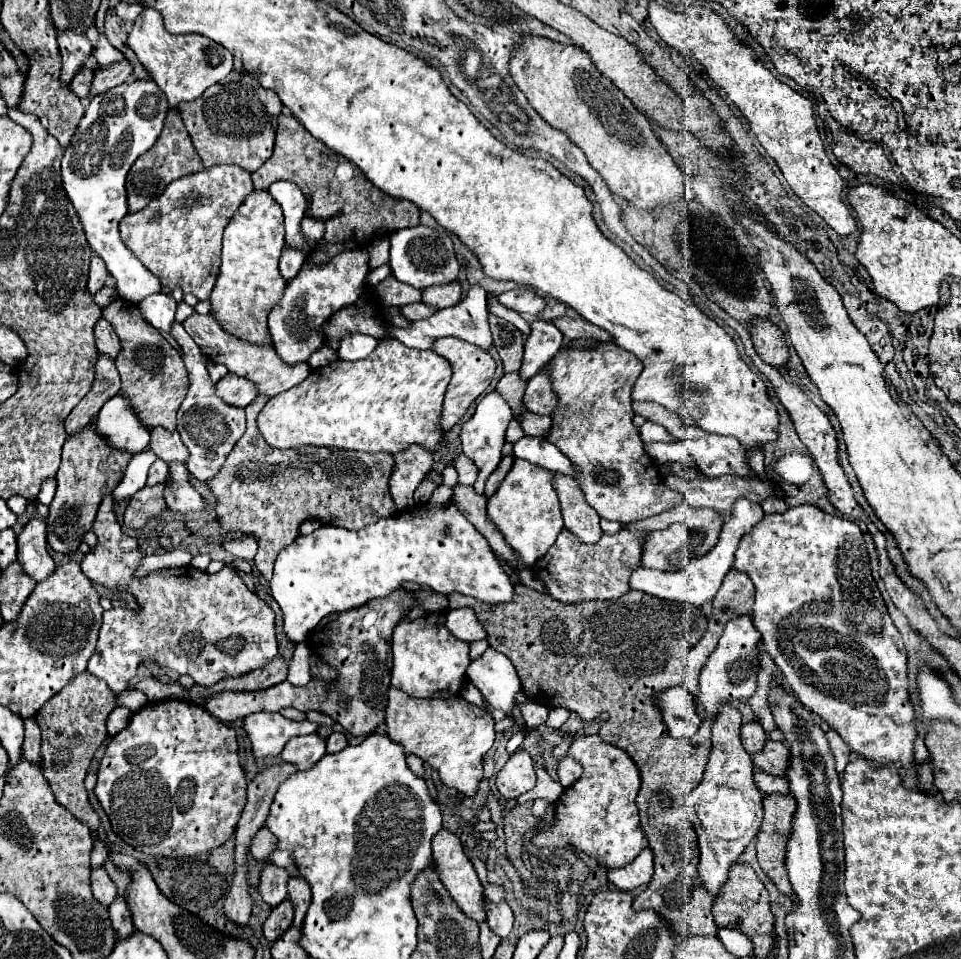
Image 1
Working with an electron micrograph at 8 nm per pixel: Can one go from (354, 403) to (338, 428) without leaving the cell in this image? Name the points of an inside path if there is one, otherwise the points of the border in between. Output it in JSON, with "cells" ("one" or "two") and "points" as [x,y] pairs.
{"cells":"one","points":[[354,420]]}

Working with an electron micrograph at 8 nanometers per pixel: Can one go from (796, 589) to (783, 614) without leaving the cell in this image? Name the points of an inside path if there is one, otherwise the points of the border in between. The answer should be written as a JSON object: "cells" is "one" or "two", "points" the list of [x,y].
{"cells":"one","points":[[783,600]]}

